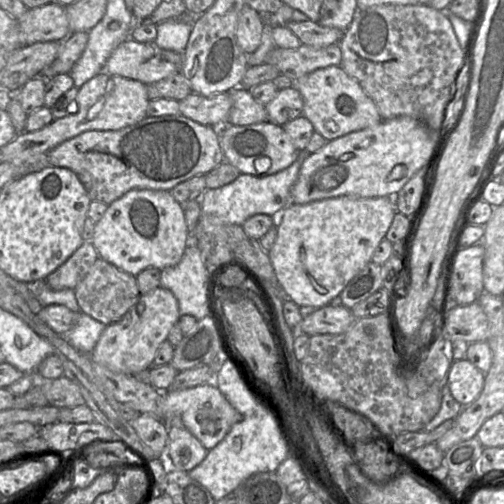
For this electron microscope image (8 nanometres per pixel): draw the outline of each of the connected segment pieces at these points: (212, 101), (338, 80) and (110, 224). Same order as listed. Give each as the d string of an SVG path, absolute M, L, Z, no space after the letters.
M228 92L203 96L191 93L179 101L180 115L202 125L220 128L228 125L228 116L232 108L232 99Z
M328 66L293 80L303 99L303 116L327 141L379 124L383 119L373 100L340 66Z
M133 189L108 205L103 217L95 224L91 243L99 258L132 276L137 276L147 268L162 270L177 265L185 252L187 238L183 206L173 198L170 191Z

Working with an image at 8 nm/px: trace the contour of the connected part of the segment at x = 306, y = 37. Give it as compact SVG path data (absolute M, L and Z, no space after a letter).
M310 19L301 22L287 21L285 26L299 38L302 44L317 48L338 44L345 32L319 25Z

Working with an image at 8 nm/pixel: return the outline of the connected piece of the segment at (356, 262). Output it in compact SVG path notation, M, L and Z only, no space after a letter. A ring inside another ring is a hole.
M339 196L323 200L313 201L307 204L290 203L275 218L277 237L271 250L268 252L270 262L273 266L278 282L286 293L287 297L293 300L299 307L321 308L330 305L330 302L341 294L347 284L370 262L374 251L379 243L385 238L387 231L396 213L396 205L393 196L376 198L361 198L354 196Z

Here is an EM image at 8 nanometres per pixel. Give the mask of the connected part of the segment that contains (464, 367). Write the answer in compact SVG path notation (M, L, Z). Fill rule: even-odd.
M467 359L457 360L450 368L447 384L454 399L465 407L482 392L485 374Z

